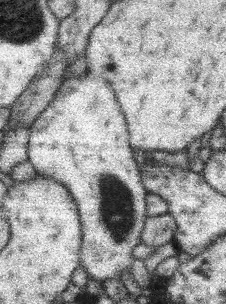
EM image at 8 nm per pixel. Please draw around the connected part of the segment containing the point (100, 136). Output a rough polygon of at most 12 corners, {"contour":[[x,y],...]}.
{"contour":[[68,74],[28,128],[77,206],[79,265],[130,271],[148,192],[102,76]]}

